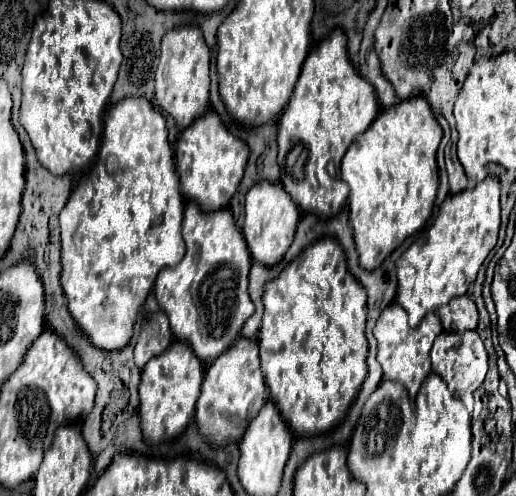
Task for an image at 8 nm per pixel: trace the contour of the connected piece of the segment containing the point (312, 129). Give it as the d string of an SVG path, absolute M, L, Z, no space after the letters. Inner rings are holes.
M336 28L310 50L294 94L278 120L280 182L306 214L328 218L342 210L348 184L340 176L340 160L352 140L374 122L374 116L378 116L374 86L350 62L346 36L342 28Z

